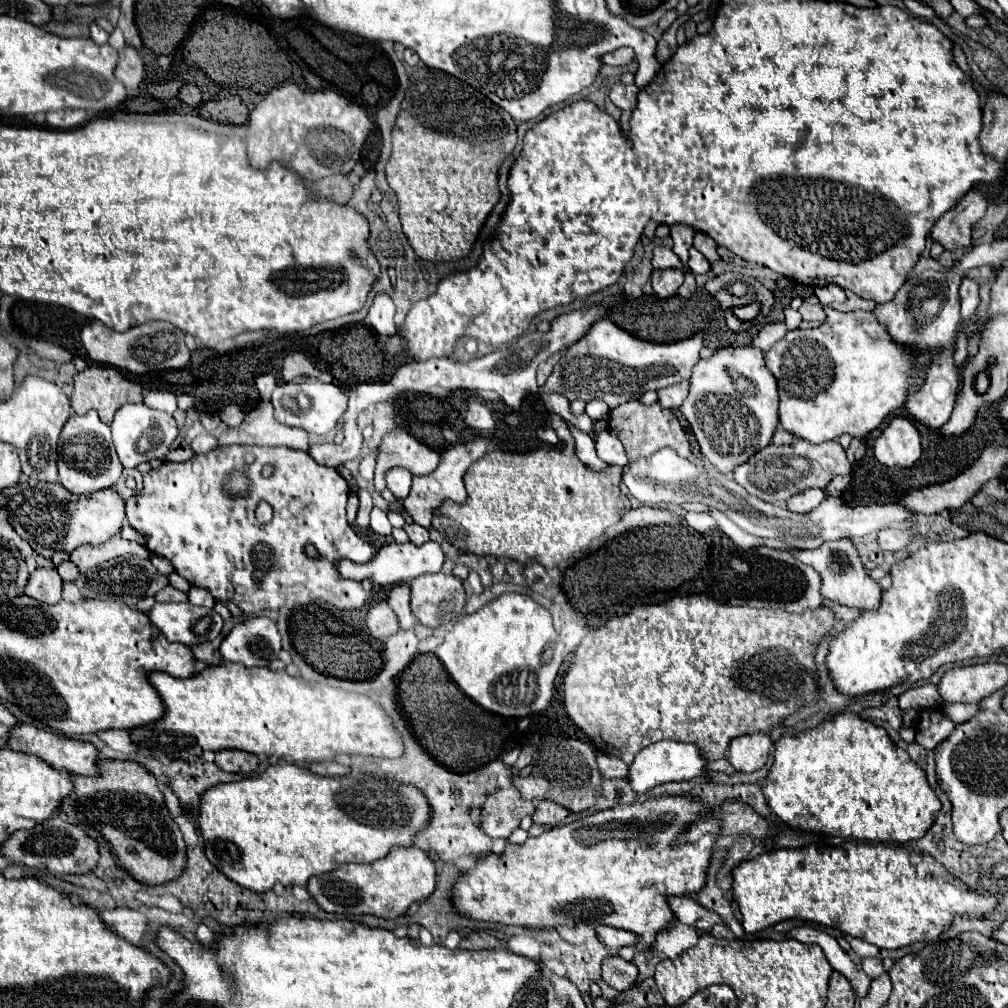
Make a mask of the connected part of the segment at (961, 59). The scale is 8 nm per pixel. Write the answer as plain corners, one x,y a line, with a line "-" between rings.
953,41
953,56
954,61
956,62
956,64
958,64
961,70
963,70
965,74
968,74
968,76
971,77
971,72
967,64
966,56
961,47
954,41

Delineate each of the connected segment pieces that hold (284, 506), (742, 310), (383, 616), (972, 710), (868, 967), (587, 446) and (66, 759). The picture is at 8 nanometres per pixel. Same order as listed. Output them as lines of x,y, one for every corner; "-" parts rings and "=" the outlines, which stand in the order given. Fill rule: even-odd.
218,446
212,452
194,454
188,462
164,462
160,468
144,474
144,488
126,502
126,516
132,528
146,534
146,548
152,554
168,558
182,578
192,586
206,588
216,602
238,604
246,616
254,616
260,610
298,608
316,600
328,602
338,610
358,610
372,594
374,584
372,580
354,582
342,578
336,564
344,558
352,562
370,562
376,550
348,524
348,494
350,486
338,470
318,464
308,452
286,446
-
264,464
274,464
274,474
270,478
262,478
260,474
-
236,468
244,468
252,480
252,490
246,498
230,498
220,488
226,474
-
260,500
266,500
274,508
274,518
268,524
260,524
254,516
-
308,544
316,548
316,558
306,554
=
749,304
746,306
735,307
732,309
733,314
741,321
750,321
756,317
760,310
760,304
=
378,602
376,606
372,606
366,616
366,624
368,624
370,634
378,640
384,640
400,630
398,618
394,610
388,606
388,602
=
944,704
942,710
944,710
956,724
962,724
962,722
966,722
966,720
970,720
972,716
978,714
980,704
=
864,958
862,960
862,968
864,968
866,974
870,974
870,978
878,978
884,972
882,962
878,958
=
570,426
570,432
572,432
574,440
576,440
576,452
578,452
578,458
580,458
588,468
592,468
594,472
606,470
608,466
602,464
602,462
596,458
596,452
592,450
592,440
590,440
590,436
582,434
582,432
576,430
574,426
=
20,724
10,732
10,742
8,744
16,752
24,752
24,754
32,754
32,756
42,758
44,762
48,762
52,768
56,768
60,772
76,774
76,776
100,776
100,770
98,770
98,764
96,764
98,750
90,742
72,740
72,738
66,738
66,736
46,732
46,730
36,728
36,726

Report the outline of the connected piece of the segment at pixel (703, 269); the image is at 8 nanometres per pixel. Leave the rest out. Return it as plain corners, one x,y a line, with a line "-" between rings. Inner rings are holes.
690,248
688,252
690,252
690,258
688,258
688,266
690,266
690,270
696,272
696,274
706,274
706,272
710,270
708,260
706,260
696,248

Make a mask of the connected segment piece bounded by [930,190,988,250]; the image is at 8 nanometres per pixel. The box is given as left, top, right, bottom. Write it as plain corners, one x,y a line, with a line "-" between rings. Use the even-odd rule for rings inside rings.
970,190
954,210
946,212
934,224
930,236
934,242
942,244
946,250
966,250
972,246
970,230
986,212
986,196
982,192

